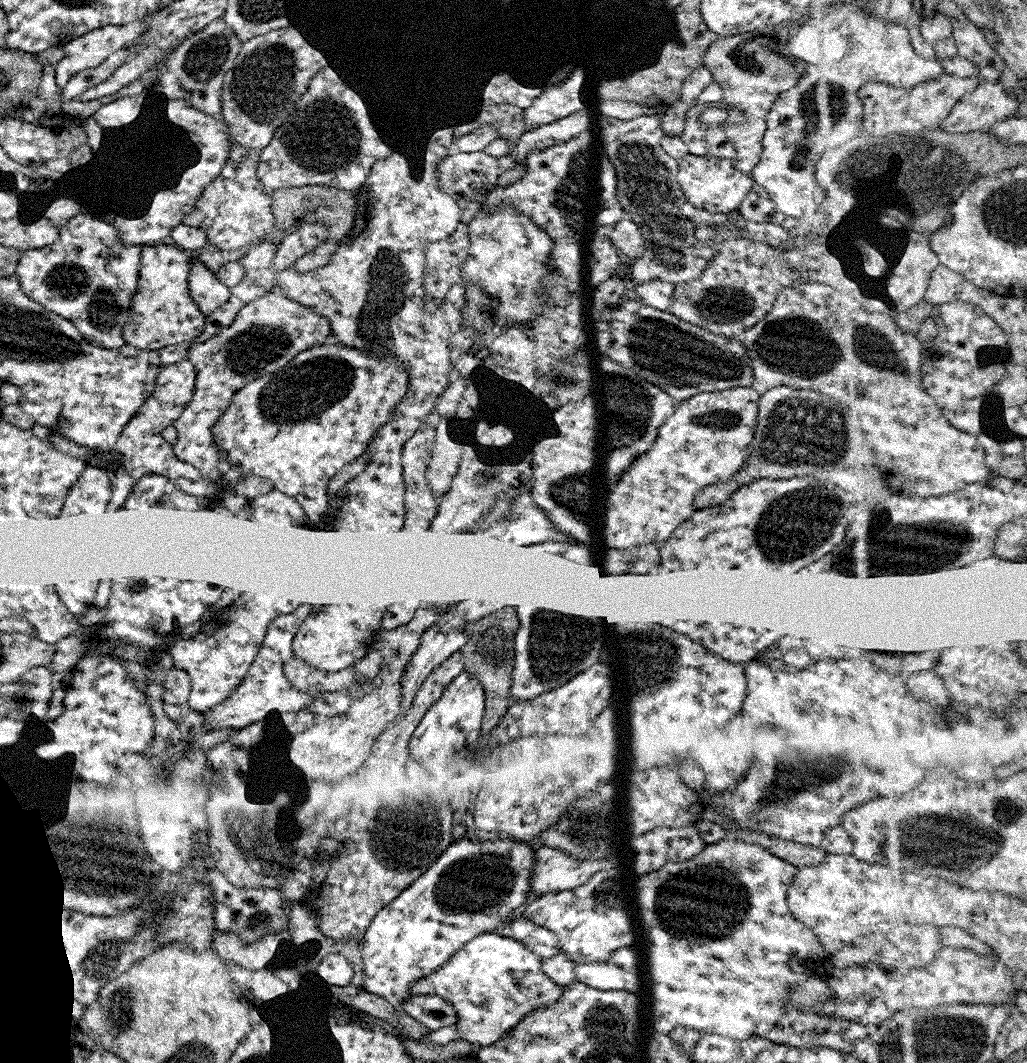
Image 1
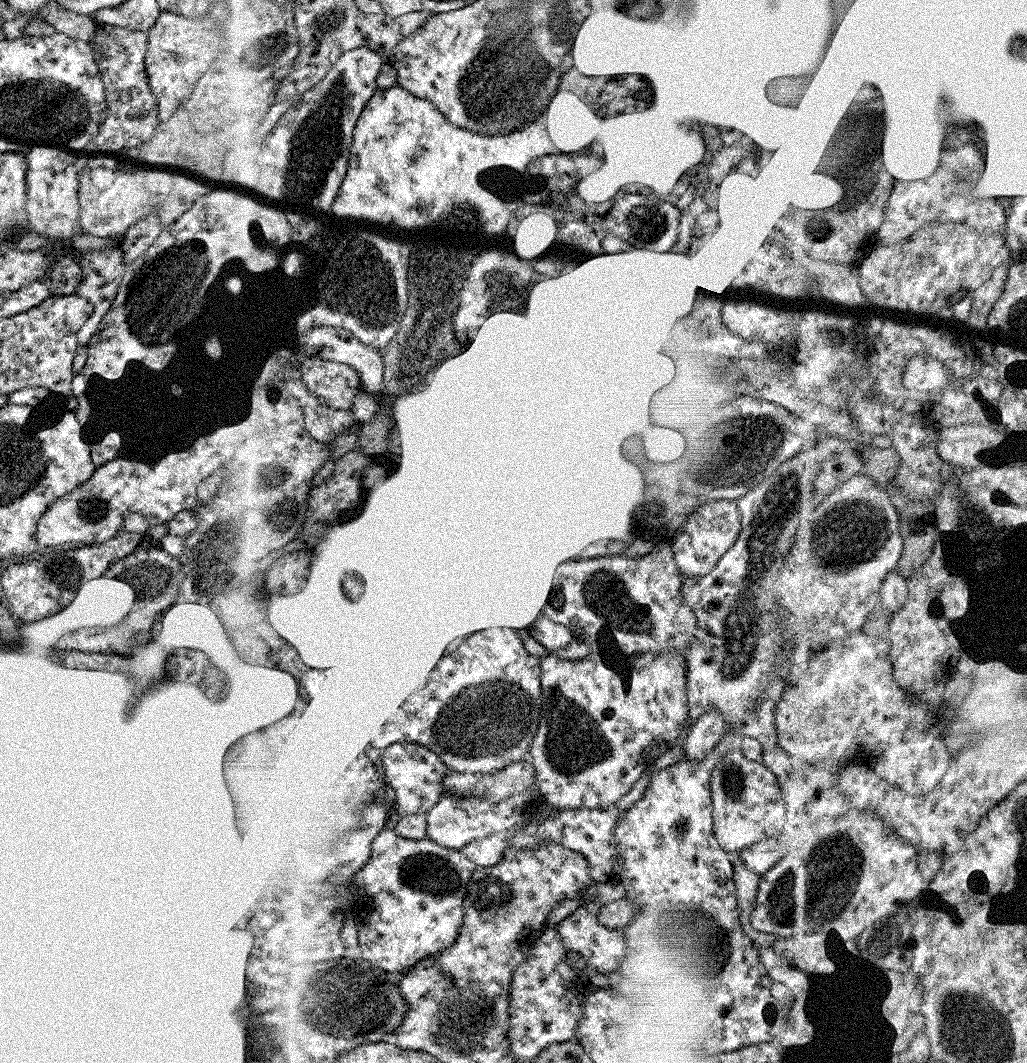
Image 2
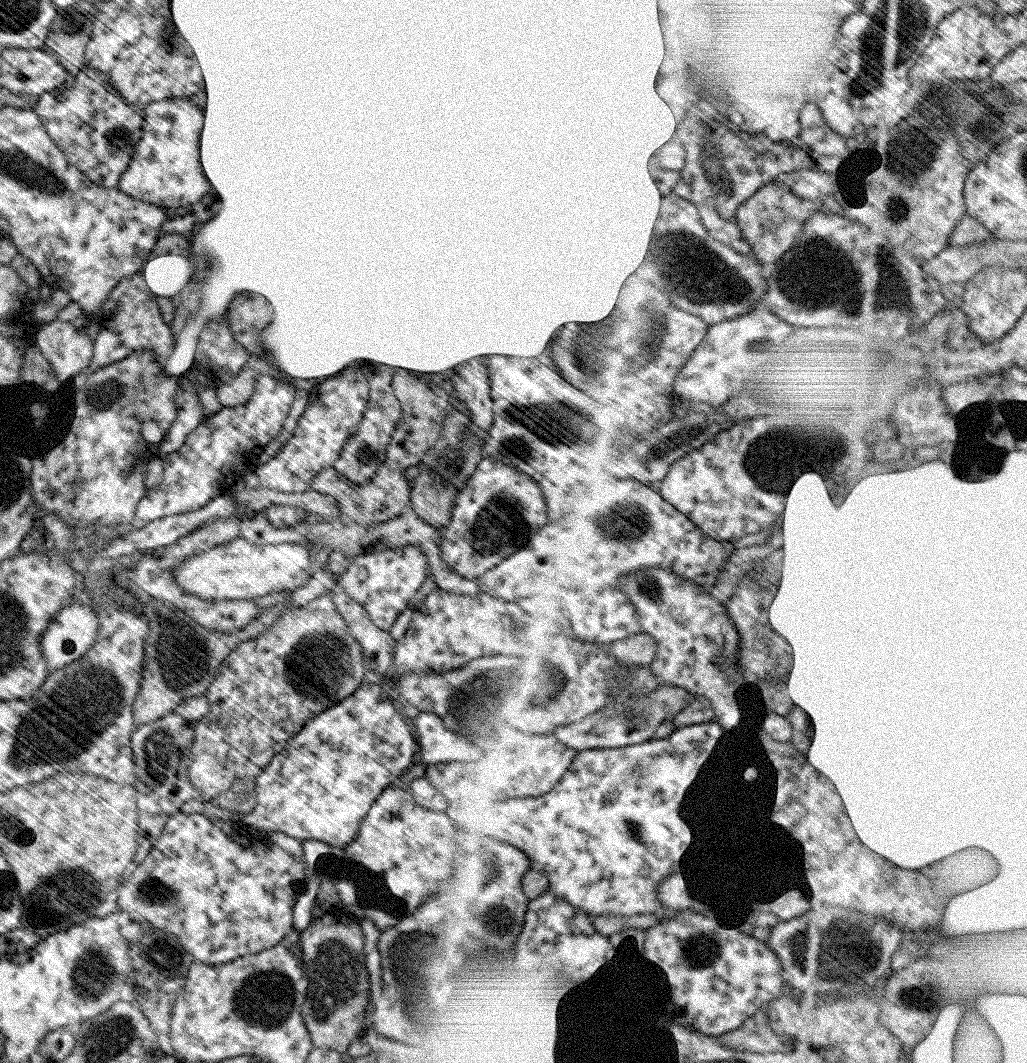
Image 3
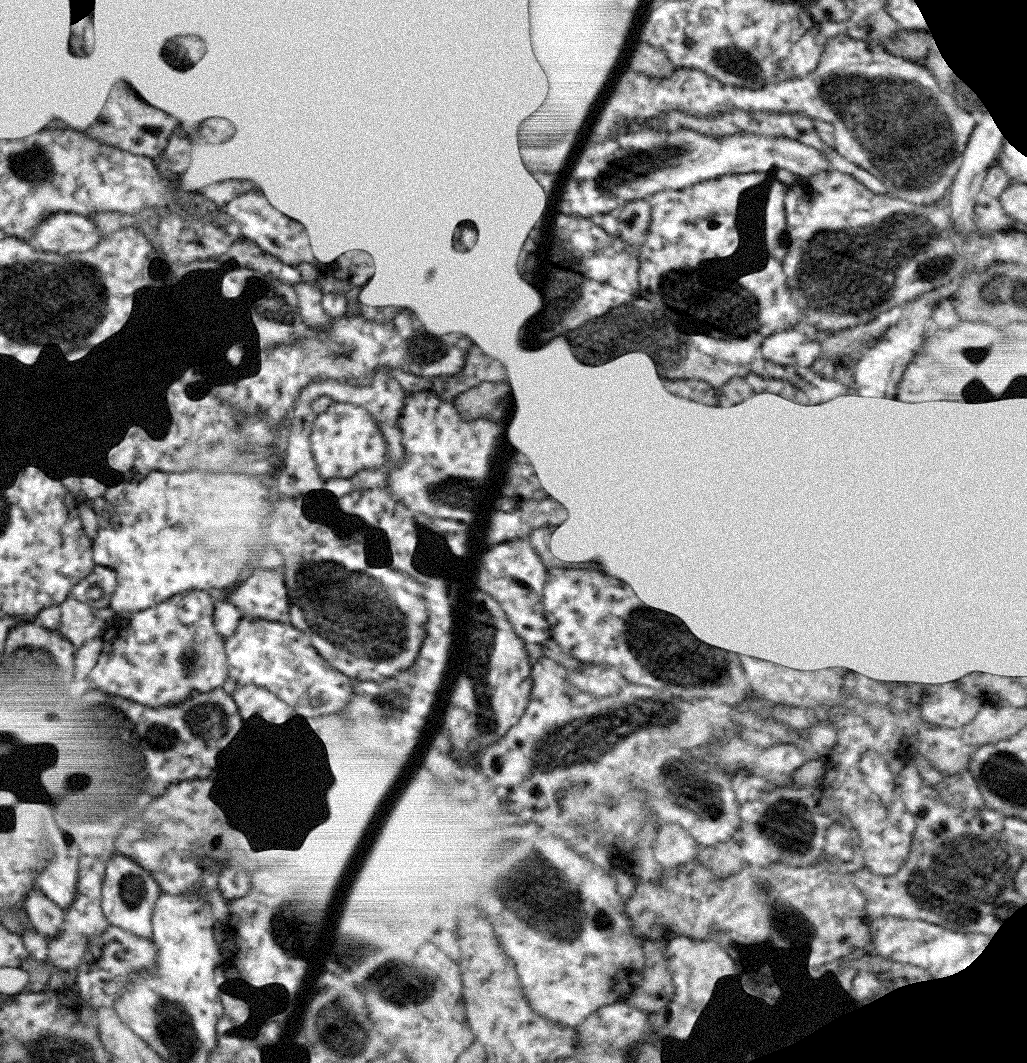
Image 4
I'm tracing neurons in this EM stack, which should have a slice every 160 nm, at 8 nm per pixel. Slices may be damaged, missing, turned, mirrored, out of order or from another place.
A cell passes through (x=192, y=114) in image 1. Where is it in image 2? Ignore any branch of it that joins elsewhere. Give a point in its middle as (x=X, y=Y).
(x=36, y=99)

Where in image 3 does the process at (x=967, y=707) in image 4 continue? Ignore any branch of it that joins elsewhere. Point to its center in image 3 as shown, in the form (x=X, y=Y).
(x=995, y=300)

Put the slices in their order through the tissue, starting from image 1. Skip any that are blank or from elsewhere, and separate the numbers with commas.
1, 3, 4, 2

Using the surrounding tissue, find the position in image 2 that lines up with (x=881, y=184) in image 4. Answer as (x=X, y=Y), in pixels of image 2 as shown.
(x=450, y=5)

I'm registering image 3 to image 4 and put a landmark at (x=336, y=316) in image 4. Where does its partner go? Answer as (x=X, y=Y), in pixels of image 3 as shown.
(x=281, y=511)

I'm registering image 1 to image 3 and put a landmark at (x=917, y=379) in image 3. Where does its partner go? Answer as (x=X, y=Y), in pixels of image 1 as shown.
(x=911, y=428)

